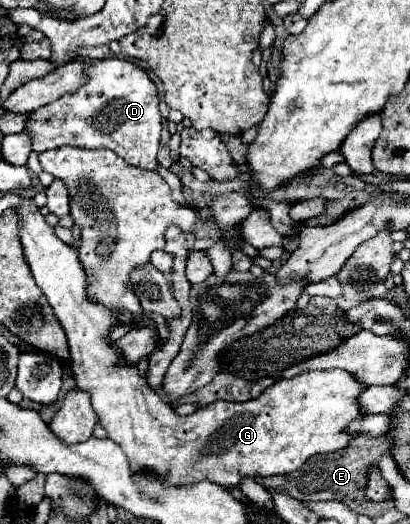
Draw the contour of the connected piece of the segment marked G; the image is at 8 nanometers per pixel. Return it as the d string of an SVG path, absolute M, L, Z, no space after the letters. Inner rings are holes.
M24 198L22 204L16 206L16 212L22 220L20 238L34 280L42 288L44 296L54 308L56 318L66 330L76 388L90 394L92 408L98 414L100 424L108 432L108 438L120 444L120 448L130 460L130 468L154 468L168 484L190 484L206 478L228 488L238 486L240 478L244 476L254 478L294 472L314 454L336 452L352 442L354 436L346 428L352 420L360 420L366 416L358 402L360 394L366 390L366 384L360 384L360 380L346 370L308 370L290 380L280 378L258 398L252 398L248 402L216 400L190 416L178 416L154 394L146 380L138 376L136 368L112 368L112 364L116 364L116 352L112 352L112 344L106 342L108 328L112 326L112 316L108 316L106 308L100 308L96 302L88 300L84 292L86 276L78 262L78 250L64 244L54 234L52 226L46 224L44 216L38 212L38 206L30 198Z

